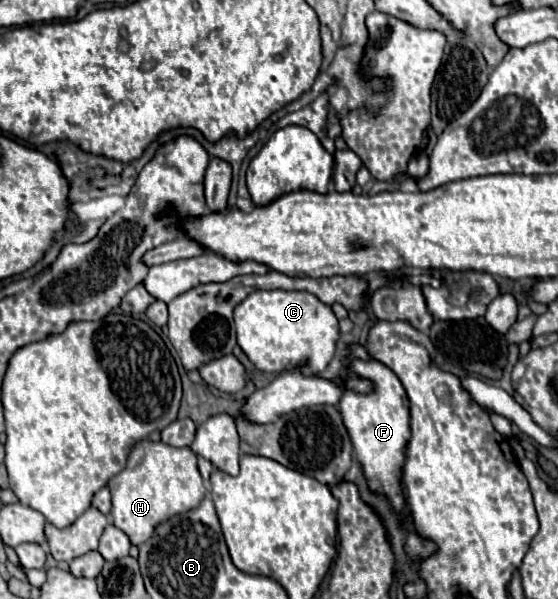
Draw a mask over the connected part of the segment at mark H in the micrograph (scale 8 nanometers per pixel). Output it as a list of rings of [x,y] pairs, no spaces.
[[[142,440],[132,448],[126,468],[108,482],[108,488],[112,492],[110,520],[134,546],[144,544],[158,524],[196,508],[206,494],[196,468],[196,454],[190,448],[174,448],[150,440]]]

